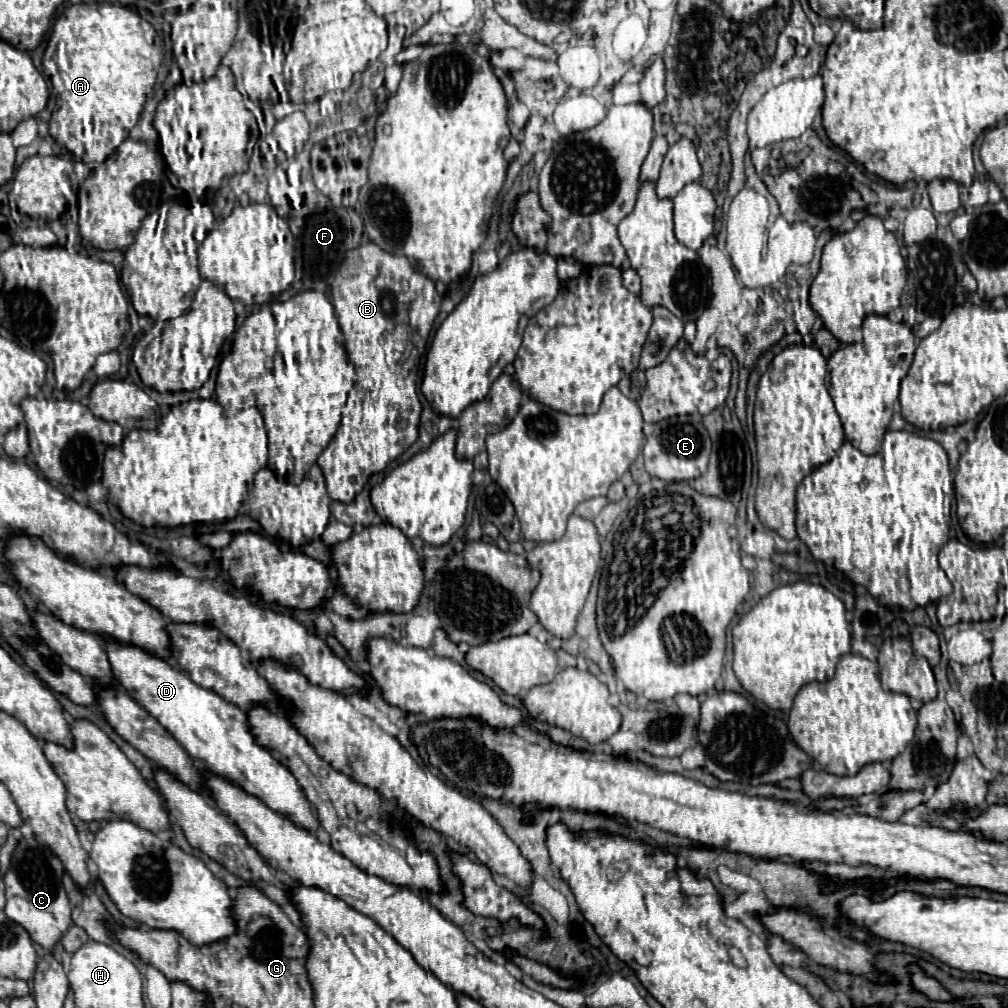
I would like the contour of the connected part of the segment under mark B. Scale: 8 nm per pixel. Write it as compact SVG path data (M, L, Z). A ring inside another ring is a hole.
M364 242L346 252L330 294L346 340L348 360L354 364L354 386L336 438L320 454L318 466L324 472L330 498L348 504L370 476L384 471L388 462L398 458L418 438L422 404L416 392L416 372L420 356L412 342L412 328L420 328L420 346L426 346L424 336L428 338L432 330L442 298L434 282L420 274L404 256L392 256L374 242ZM406 360L414 362L412 370L406 370Z

